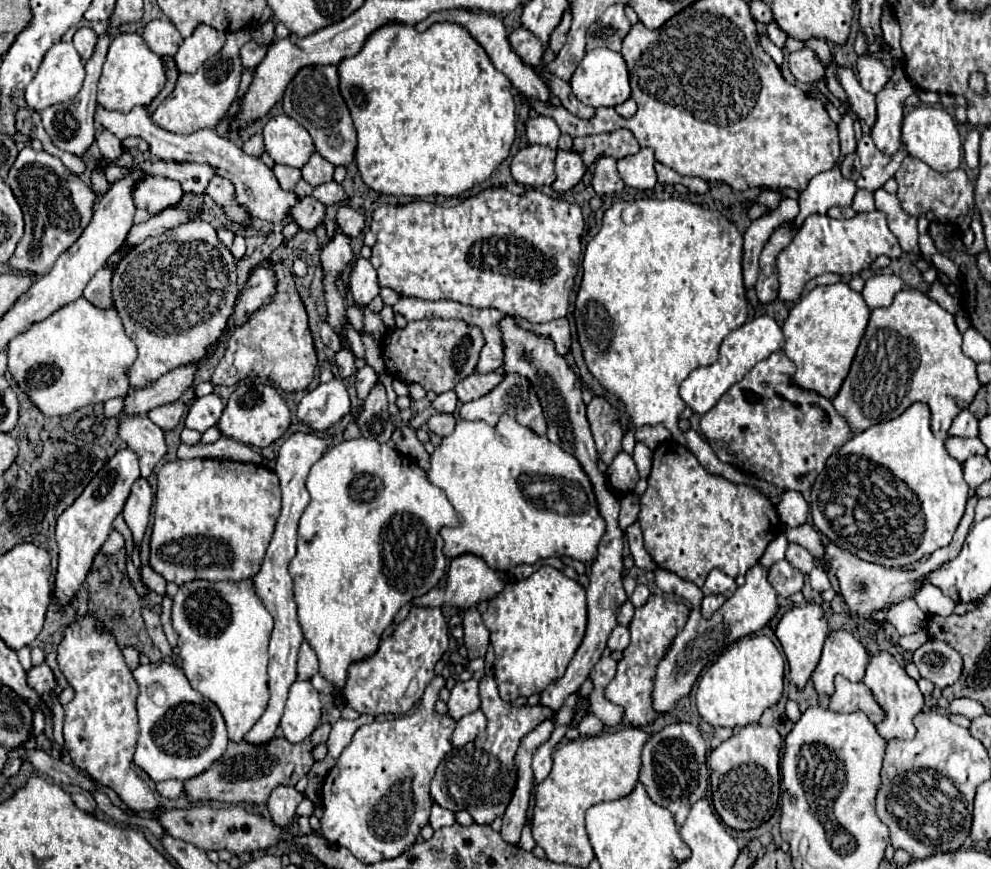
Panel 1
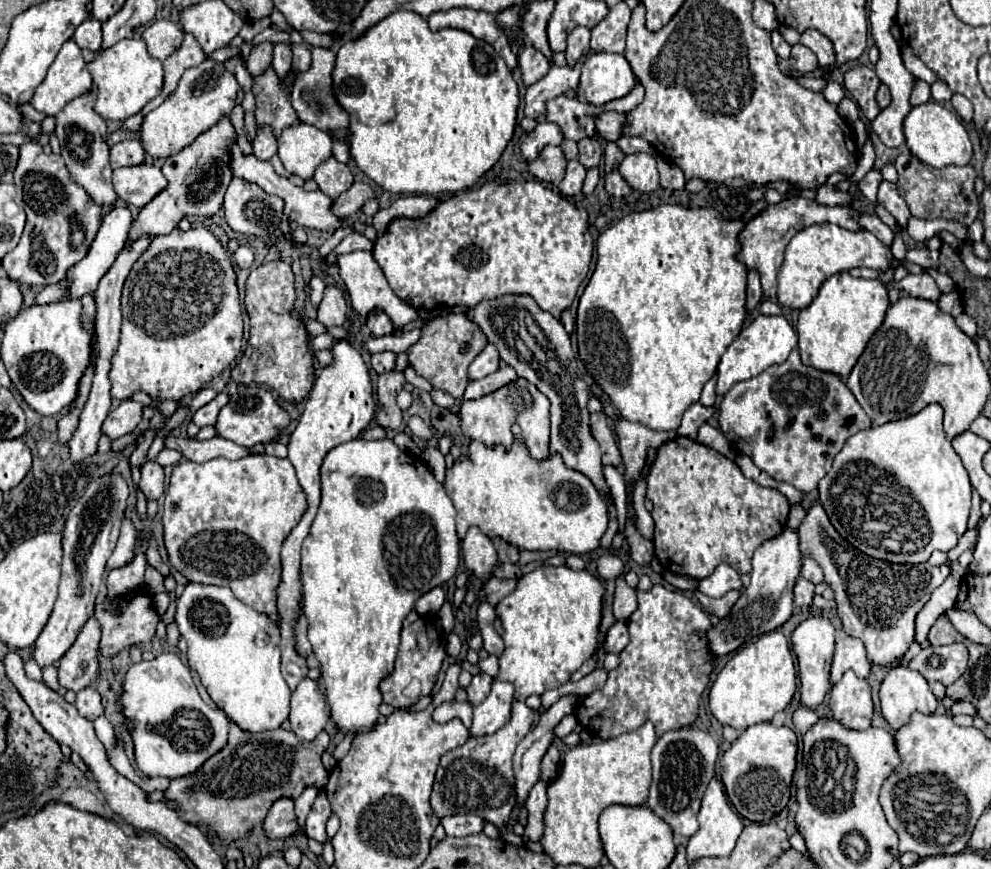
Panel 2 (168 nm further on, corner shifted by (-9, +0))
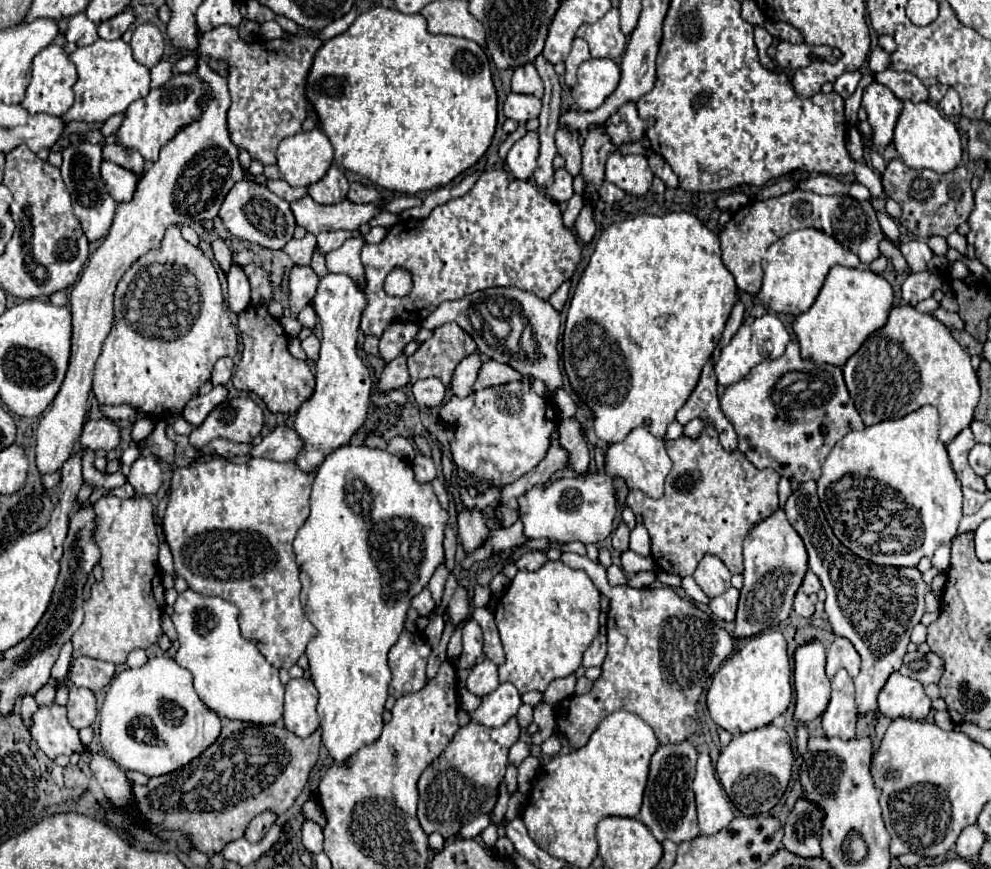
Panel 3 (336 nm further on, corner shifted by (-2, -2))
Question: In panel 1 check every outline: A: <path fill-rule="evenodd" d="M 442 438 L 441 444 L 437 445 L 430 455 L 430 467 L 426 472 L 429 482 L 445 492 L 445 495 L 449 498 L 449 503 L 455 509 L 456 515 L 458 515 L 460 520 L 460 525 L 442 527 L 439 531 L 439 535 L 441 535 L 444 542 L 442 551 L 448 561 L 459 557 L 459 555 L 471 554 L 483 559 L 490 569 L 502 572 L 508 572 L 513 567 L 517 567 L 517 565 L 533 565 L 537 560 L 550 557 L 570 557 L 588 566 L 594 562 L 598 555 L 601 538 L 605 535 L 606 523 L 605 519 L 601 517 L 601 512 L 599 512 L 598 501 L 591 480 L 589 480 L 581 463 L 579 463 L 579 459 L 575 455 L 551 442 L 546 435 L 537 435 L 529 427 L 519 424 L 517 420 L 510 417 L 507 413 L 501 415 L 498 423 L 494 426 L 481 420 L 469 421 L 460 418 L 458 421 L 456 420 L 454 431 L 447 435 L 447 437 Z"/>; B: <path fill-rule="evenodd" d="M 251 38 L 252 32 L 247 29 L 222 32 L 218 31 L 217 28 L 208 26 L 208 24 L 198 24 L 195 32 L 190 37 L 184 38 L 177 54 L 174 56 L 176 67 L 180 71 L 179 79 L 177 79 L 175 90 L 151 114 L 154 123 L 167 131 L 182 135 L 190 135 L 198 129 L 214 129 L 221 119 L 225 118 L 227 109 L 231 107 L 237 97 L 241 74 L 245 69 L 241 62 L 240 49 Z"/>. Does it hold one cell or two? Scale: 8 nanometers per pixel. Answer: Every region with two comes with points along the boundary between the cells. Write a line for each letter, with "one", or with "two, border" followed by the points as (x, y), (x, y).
A: one
B: two, border (226, 32), (225, 40), (215, 54), (211, 55), (192, 73), (180, 73)

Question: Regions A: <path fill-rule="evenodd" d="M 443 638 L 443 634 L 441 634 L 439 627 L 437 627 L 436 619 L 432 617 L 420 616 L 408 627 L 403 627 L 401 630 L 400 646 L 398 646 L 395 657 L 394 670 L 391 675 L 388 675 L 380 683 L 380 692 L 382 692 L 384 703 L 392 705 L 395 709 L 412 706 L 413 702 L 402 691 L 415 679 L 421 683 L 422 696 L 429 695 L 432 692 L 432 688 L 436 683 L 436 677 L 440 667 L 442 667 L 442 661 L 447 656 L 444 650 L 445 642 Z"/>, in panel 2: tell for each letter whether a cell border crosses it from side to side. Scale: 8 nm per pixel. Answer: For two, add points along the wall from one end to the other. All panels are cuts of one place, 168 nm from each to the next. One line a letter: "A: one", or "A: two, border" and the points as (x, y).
A: one

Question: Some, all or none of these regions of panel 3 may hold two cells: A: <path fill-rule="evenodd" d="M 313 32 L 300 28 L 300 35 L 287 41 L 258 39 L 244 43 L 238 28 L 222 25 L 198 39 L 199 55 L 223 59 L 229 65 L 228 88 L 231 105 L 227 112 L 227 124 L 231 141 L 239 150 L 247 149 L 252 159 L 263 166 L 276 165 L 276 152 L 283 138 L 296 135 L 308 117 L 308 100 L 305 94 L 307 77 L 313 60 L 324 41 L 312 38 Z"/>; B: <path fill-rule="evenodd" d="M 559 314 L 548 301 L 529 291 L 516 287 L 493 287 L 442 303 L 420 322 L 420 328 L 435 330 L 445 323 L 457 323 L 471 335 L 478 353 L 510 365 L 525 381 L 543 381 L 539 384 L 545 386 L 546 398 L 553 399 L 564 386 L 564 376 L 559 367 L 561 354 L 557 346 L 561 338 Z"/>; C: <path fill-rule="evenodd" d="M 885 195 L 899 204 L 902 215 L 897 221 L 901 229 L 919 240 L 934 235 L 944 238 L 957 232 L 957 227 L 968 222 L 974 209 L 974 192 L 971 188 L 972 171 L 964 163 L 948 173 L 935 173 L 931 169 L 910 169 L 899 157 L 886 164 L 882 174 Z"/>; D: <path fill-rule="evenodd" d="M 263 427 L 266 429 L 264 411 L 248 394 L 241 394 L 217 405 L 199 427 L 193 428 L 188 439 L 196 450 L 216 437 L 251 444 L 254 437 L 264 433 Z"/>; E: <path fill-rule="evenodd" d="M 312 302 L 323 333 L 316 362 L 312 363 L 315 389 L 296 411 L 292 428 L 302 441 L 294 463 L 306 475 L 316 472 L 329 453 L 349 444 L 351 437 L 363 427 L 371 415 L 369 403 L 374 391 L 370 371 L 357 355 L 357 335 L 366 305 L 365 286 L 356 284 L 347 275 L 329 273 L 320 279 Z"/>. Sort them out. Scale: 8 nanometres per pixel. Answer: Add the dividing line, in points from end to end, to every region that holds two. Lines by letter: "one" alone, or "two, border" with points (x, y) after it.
A: one
B: one
C: one
D: one
E: one

